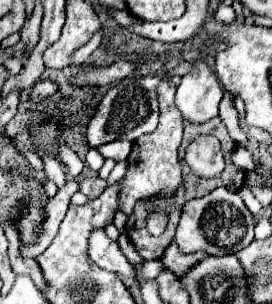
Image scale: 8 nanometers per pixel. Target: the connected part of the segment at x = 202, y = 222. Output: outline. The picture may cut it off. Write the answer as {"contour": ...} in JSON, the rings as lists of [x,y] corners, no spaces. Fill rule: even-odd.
{"contour":[[[215,189],[201,199],[191,199],[183,205],[181,221],[177,225],[175,241],[183,253],[205,251],[207,255],[229,255],[245,249],[253,241],[253,215],[243,199],[229,189]]]}

